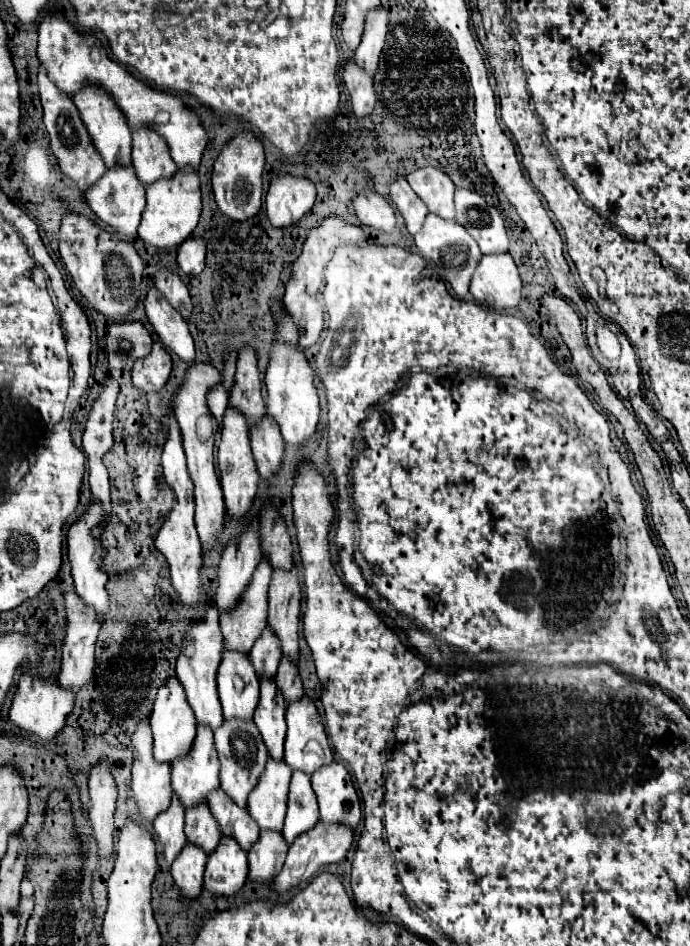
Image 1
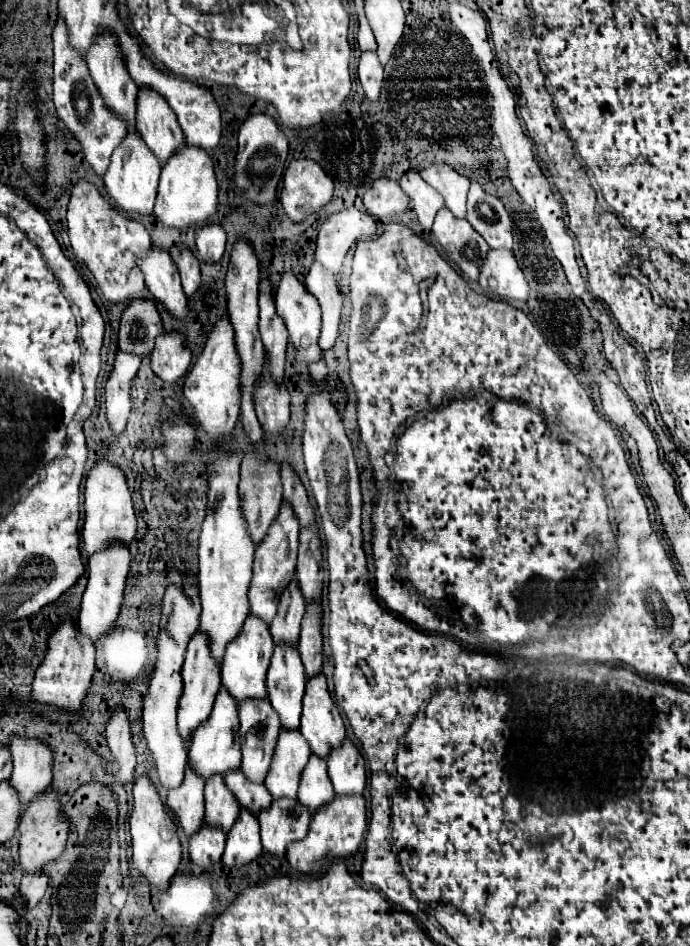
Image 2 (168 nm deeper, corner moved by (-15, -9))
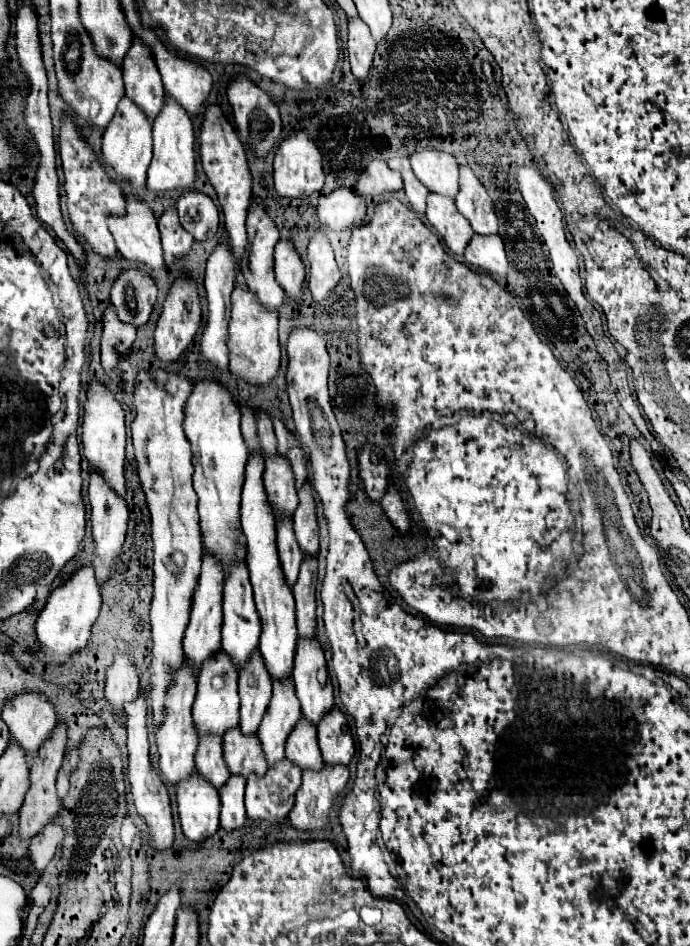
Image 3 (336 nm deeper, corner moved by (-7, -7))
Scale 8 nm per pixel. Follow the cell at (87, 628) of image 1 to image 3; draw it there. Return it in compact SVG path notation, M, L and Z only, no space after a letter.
M90 472L90 490L88 490L88 500L90 500L90 518L92 518L92 534L96 542L96 558L92 560L92 566L96 570L96 578L104 582L110 576L112 564L124 544L126 536L126 522L128 522L128 504L126 500L108 484L108 480L102 480L100 474Z

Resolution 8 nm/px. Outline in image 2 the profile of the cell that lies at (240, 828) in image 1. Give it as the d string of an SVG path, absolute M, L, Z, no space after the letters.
M232 770L224 776L224 782L228 786L228 790L236 796L238 804L248 810L252 816L260 816L262 810L268 808L268 804L272 804L272 796L268 794L264 784L256 784L252 786L252 782L248 782L242 774L242 770Z

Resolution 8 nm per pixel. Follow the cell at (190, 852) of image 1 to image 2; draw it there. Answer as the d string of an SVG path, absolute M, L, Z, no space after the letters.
M208 826L200 828L200 834L196 832L190 840L190 860L196 866L212 868L222 860L226 846L226 836L220 830L212 830Z

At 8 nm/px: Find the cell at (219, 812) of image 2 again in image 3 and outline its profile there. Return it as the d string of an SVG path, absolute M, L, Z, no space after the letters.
M200 740L196 750L196 770L216 788L220 788L230 778L222 756L222 740Z

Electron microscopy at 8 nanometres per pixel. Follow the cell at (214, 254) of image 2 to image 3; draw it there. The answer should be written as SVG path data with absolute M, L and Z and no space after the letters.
M188 190L182 192L182 196L176 202L180 224L196 238L196 240L208 240L216 234L220 224L220 212L210 196Z

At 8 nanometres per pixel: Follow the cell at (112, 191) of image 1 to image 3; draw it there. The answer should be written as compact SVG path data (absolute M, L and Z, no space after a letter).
M126 96L120 100L120 108L116 110L116 116L112 118L112 124L108 124L104 132L102 160L106 166L114 168L116 174L126 178L134 188L146 186L146 170L152 160L152 122Z

